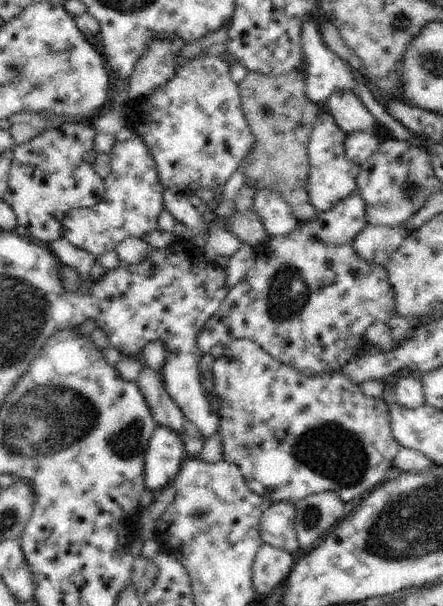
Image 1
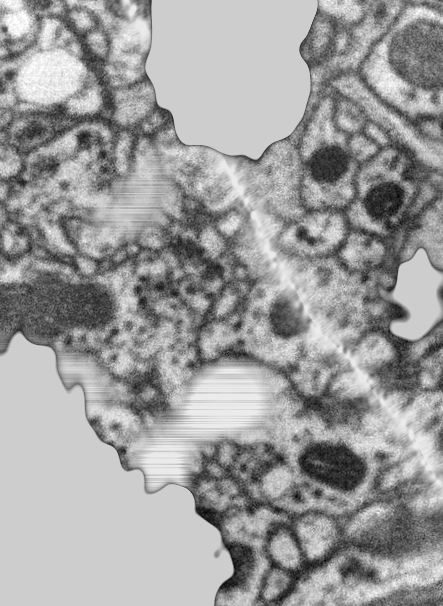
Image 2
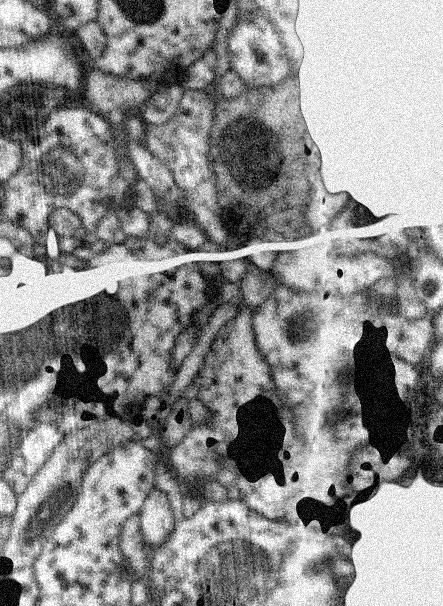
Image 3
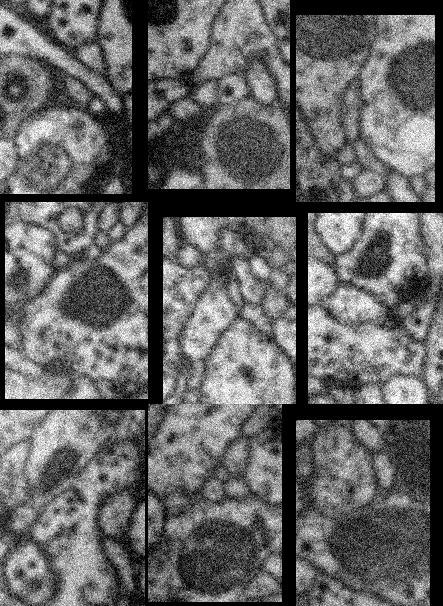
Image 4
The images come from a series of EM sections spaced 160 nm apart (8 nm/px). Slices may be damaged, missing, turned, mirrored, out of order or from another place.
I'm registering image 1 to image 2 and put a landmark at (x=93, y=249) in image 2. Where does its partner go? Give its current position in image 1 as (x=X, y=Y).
(x=88, y=242)

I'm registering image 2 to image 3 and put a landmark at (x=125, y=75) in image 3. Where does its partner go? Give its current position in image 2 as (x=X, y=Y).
(x=135, y=92)

